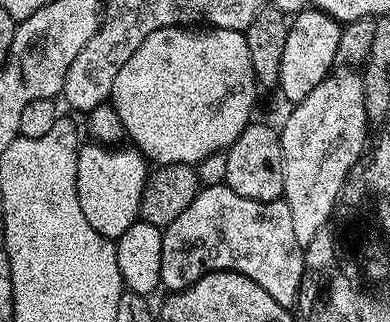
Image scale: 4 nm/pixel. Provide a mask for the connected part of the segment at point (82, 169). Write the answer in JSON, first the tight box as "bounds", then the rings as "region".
{"bounds":[77,143,150,239],"region":[[[99,143],[83,144],[77,159],[77,196],[88,223],[106,239],[119,239],[139,220],[143,191],[150,176],[147,158],[134,147],[109,147]]]}

